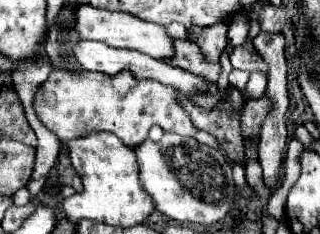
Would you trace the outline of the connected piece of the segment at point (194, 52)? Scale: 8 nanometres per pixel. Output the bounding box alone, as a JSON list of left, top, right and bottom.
[169,41,221,83]

